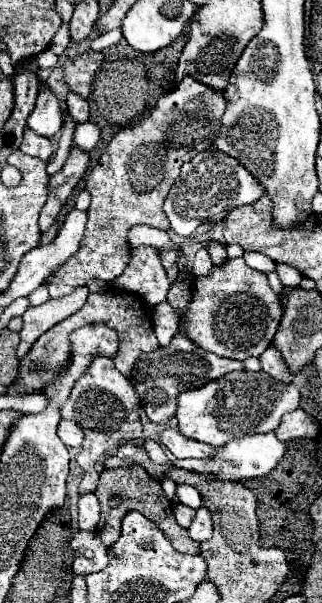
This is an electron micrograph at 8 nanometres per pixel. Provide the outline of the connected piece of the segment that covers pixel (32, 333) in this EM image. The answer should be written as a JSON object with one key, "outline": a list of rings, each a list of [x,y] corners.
{"outline":[[[77,287],[77,291],[73,291],[71,295],[65,295],[61,299],[49,299],[37,307],[29,307],[23,313],[23,329],[21,343],[17,347],[17,357],[23,359],[39,335],[43,335],[49,327],[73,315],[75,311],[79,311],[85,305],[87,295],[89,291],[85,287]]]}

